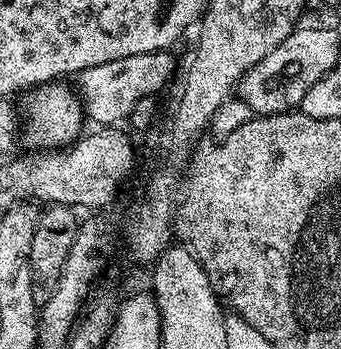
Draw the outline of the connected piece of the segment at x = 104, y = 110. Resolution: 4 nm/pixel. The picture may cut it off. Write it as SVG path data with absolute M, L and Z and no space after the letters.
M168 51L146 55L126 55L126 59L114 59L110 63L98 63L98 67L83 69L78 75L78 96L87 120L97 121L100 127L116 127L127 122L134 111L134 103L143 97L156 97L159 89L172 77L176 69L173 54Z

